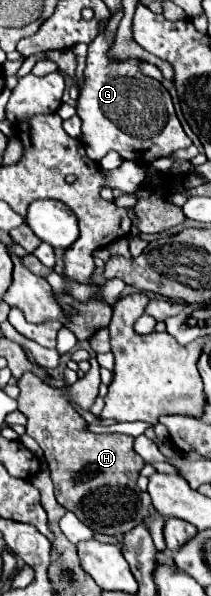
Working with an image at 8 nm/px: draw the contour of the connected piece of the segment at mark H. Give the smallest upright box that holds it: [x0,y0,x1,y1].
[18,372,150,536]

